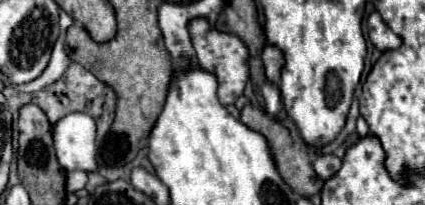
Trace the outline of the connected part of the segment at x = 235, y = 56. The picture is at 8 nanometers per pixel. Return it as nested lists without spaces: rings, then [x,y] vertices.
[[[195,19],[189,25],[191,29],[191,39],[193,47],[197,51],[197,61],[203,71],[209,71],[217,77],[219,83],[219,101],[223,105],[235,103],[235,99],[243,93],[243,87],[249,79],[249,69],[247,69],[247,47],[243,41],[235,35],[229,33],[217,33],[215,29],[209,29],[209,23],[205,19]]]

